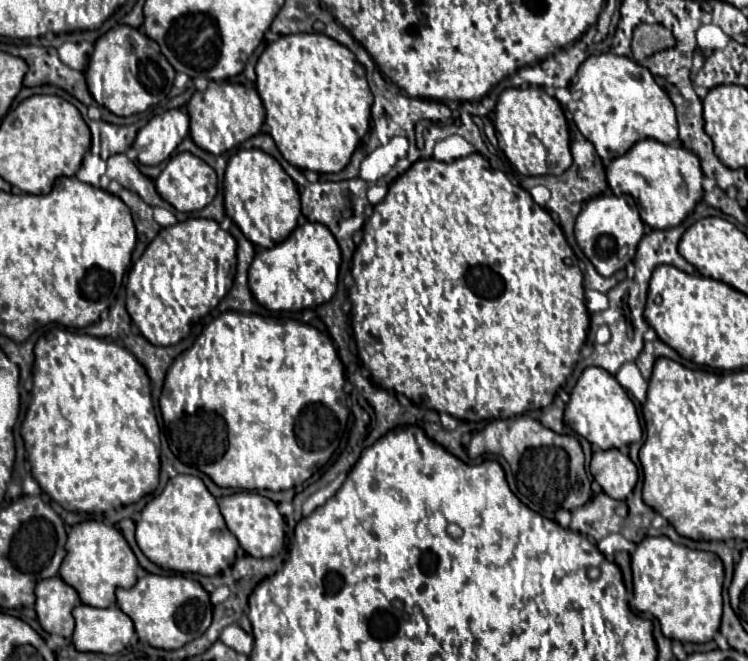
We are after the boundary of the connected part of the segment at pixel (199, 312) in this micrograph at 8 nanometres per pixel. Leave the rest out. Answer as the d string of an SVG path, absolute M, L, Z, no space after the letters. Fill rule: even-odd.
M189 219L165 227L159 233L157 241L153 239L149 243L145 253L129 271L127 311L149 343L167 347L185 339L191 327L215 309L231 289L237 265L237 243L231 233L223 231L211 219ZM159 239L165 245L157 247Z

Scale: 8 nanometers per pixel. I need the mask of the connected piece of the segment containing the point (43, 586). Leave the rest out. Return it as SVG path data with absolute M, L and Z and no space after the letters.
M61 577L39 581L35 587L35 613L39 625L49 635L61 635L69 639L73 635L73 607L79 603L77 591Z

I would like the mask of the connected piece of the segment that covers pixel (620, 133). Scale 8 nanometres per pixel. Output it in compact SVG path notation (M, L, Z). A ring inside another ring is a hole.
M613 53L587 57L569 89L573 99L567 109L583 137L593 143L603 163L625 155L639 139L657 139L659 143L677 141L675 107L669 95L655 83L649 69L627 57Z

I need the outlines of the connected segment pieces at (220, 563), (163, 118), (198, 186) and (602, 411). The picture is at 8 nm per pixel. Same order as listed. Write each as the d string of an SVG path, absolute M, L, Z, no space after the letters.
M193 475L169 479L163 493L145 505L137 521L137 543L145 557L165 571L201 573L207 577L219 575L233 565L239 547L237 539L225 527L215 497L207 491L205 483Z
M181 109L165 111L139 129L133 147L141 165L159 165L173 155L177 145L189 133L189 117Z
M175 153L169 159L169 163L165 165L165 169L161 171L161 175L155 179L155 189L177 211L193 213L193 211L199 211L199 209L203 209L205 205L209 205L213 201L213 197L217 193L217 175L199 157L195 157L191 153Z
M587 367L583 371L583 375L571 391L571 401L565 407L563 421L597 449L621 449L639 441L643 435L637 409L629 399L627 391L617 383L613 375L607 375L607 371L603 371L601 367Z

